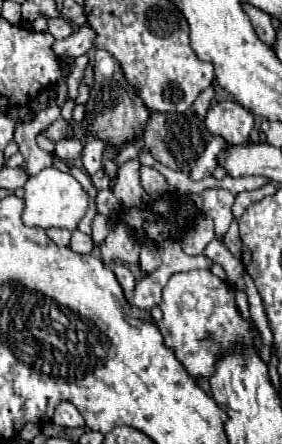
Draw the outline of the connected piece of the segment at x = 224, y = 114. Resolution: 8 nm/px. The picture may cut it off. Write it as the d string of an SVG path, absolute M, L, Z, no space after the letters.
M220 102L210 106L204 124L210 134L222 136L228 144L236 146L248 140L248 134L254 128L254 116L236 102Z

